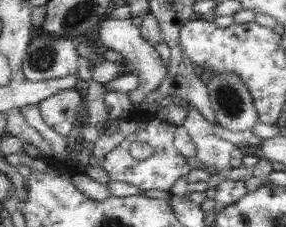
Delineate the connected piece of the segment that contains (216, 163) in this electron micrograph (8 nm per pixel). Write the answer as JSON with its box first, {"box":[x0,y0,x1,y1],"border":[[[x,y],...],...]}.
{"box":[182,105,237,170],"border":[[[192,105],[187,106],[187,116],[182,127],[191,135],[196,158],[206,166],[218,170],[231,169],[231,151],[237,146],[232,140],[220,138],[215,134],[211,123]]]}

